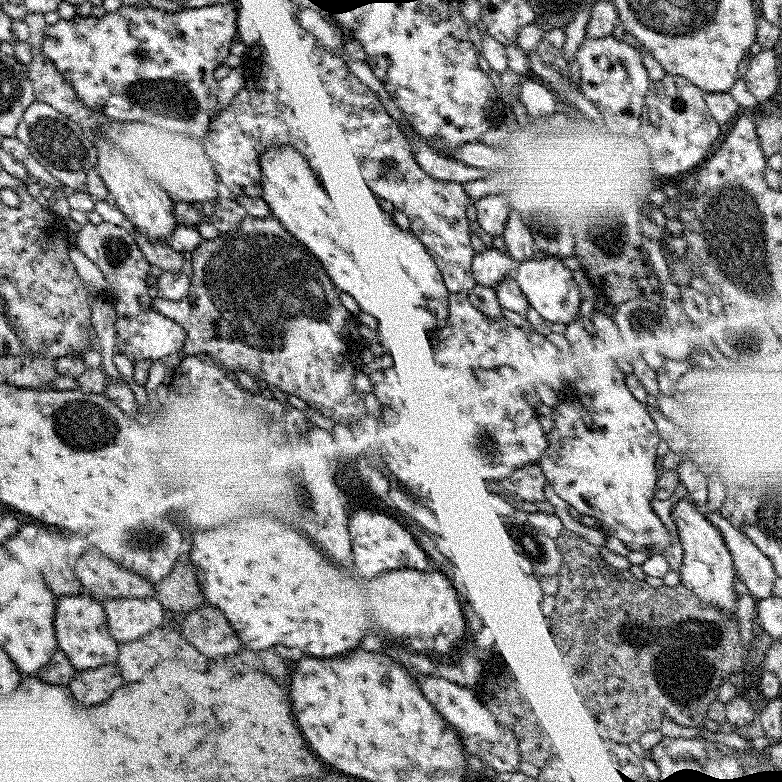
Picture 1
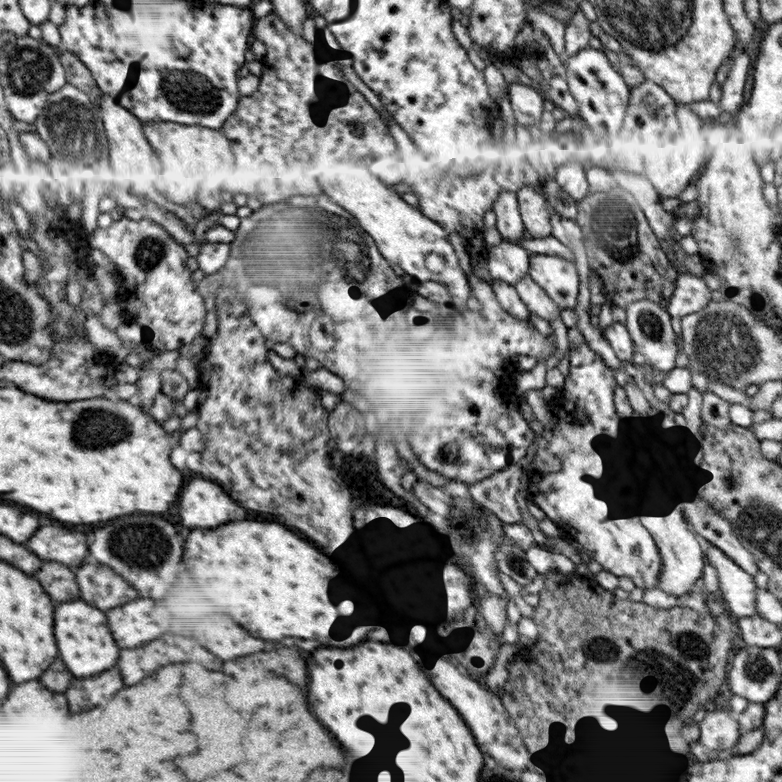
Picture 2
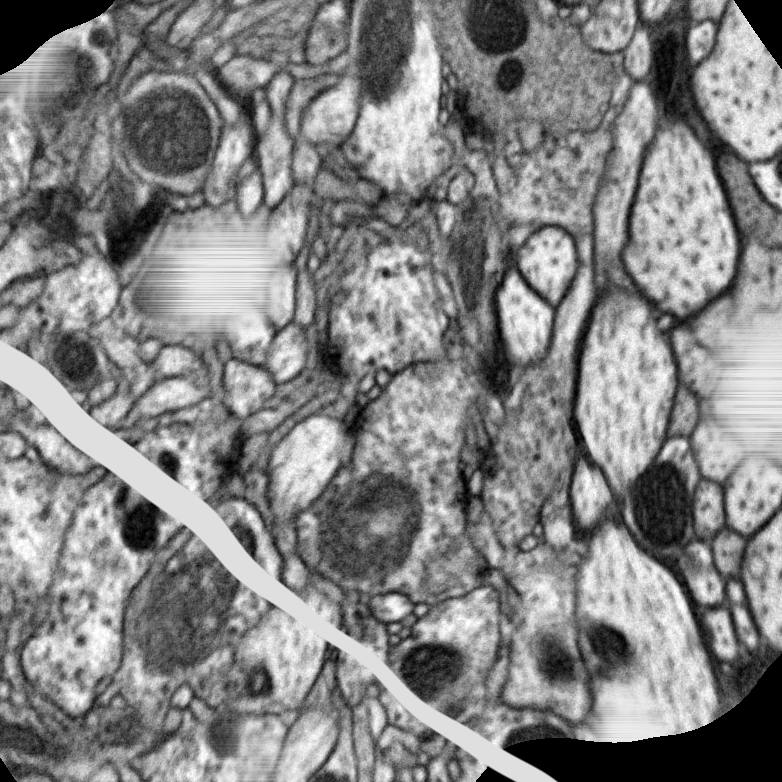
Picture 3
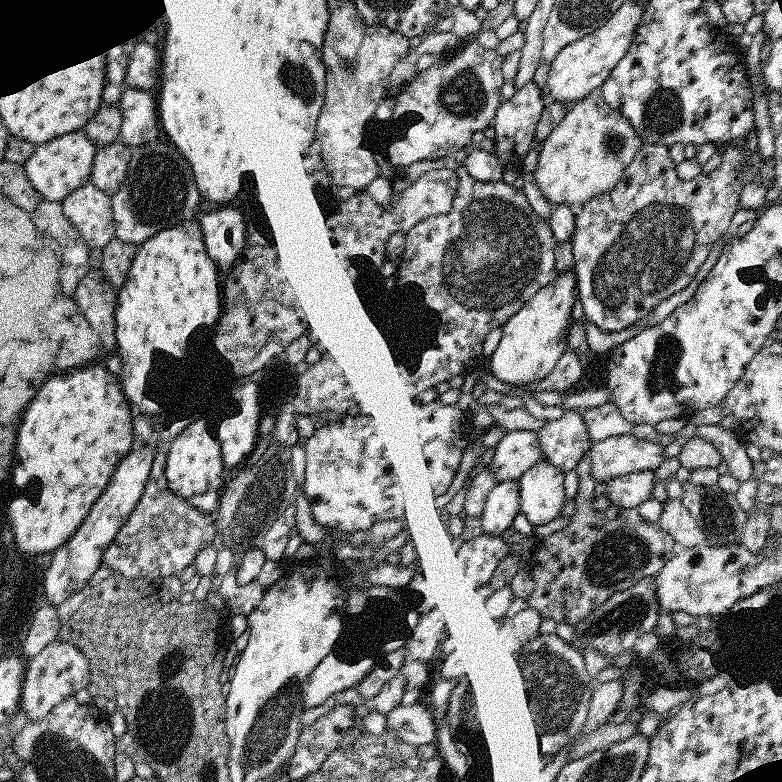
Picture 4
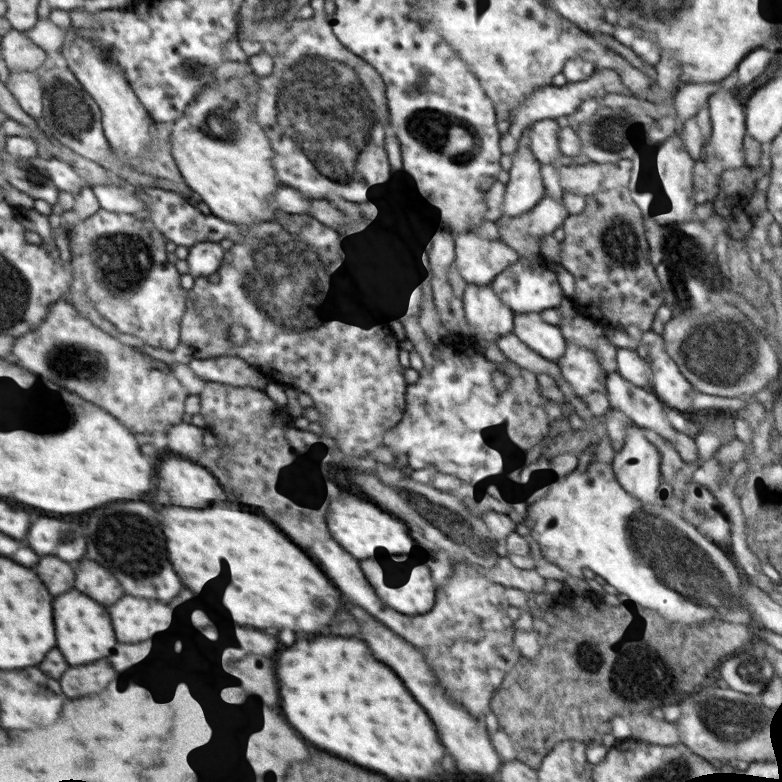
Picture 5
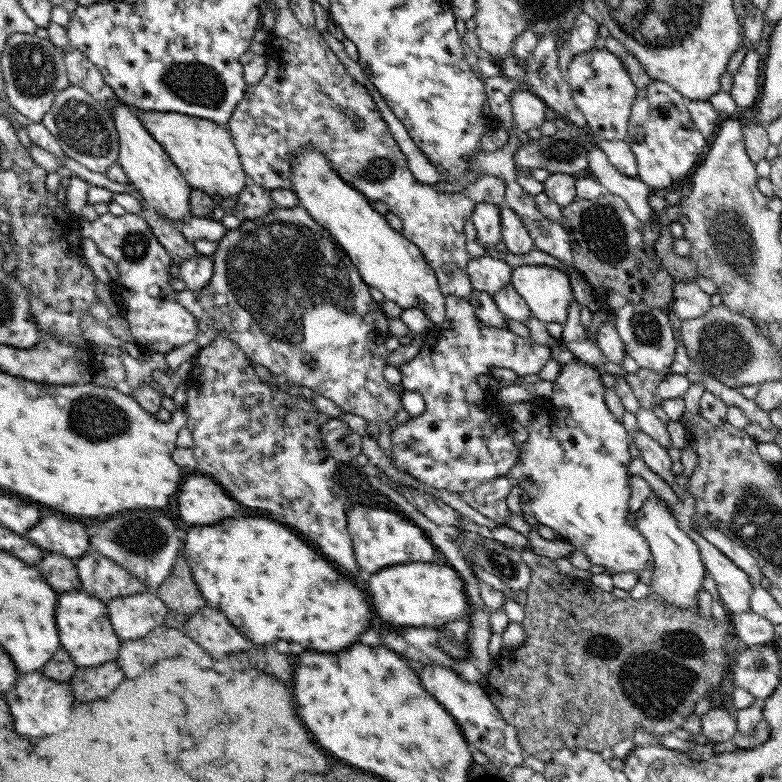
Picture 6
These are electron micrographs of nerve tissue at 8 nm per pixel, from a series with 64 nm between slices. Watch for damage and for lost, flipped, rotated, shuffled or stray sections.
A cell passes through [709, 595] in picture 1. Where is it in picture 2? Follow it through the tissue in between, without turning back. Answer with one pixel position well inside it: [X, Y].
[683, 560]

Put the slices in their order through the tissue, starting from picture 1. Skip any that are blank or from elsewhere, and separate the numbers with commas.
1, 6, 2, 4, 3, 5

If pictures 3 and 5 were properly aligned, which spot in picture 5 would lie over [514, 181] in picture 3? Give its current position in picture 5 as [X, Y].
[493, 601]

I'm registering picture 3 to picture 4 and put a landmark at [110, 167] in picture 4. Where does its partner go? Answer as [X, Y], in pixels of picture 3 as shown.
[707, 509]

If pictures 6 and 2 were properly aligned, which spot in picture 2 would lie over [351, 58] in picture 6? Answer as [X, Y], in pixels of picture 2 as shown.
[347, 70]

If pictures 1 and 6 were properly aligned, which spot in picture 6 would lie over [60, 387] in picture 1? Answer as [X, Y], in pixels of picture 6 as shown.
[77, 380]

